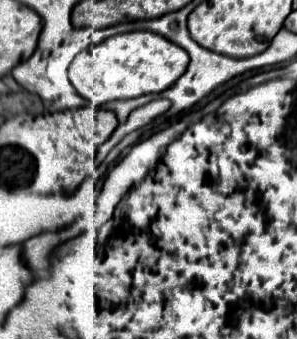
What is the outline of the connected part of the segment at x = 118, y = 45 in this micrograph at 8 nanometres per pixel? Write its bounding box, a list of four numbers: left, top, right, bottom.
[69,30,187,106]

